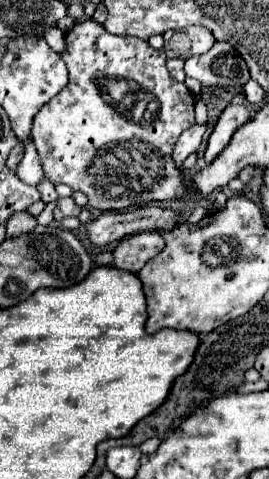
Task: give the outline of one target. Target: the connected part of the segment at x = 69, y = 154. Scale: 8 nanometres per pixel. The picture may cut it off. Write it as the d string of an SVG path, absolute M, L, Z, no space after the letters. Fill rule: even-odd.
M91 19L77 23L71 31L67 31L65 39L67 51L61 53L61 57L69 71L69 83L37 113L31 129L31 139L39 151L45 177L53 183L65 183L73 191L85 193L89 205L99 211L125 211L141 203L173 201L185 197L189 189L183 181L183 171L177 167L171 153L179 135L195 123L195 99L191 97L185 83L179 83L169 75L165 67L165 51L153 49L149 43L137 37L111 35L103 25ZM115 79L133 79L143 91L155 95L159 109L153 125L137 125L119 113L119 105L115 105L111 91L111 83Z

